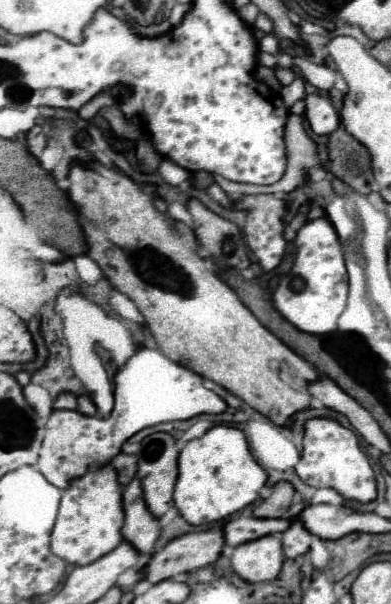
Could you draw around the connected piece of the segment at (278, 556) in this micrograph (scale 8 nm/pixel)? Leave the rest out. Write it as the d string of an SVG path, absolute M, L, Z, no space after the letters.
M265 535L261 539L243 543L235 547L235 553L231 557L233 571L247 583L261 583L261 581L273 581L281 567L285 557L281 535Z

